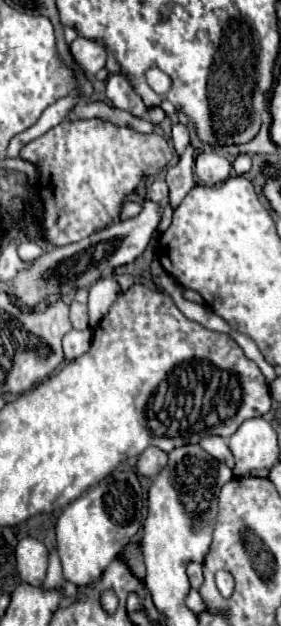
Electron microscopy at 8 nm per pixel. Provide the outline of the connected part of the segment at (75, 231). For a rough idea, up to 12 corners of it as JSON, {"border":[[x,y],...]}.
{"border":[[62,121],[42,167],[46,243],[110,225],[174,151],[156,133]]}

